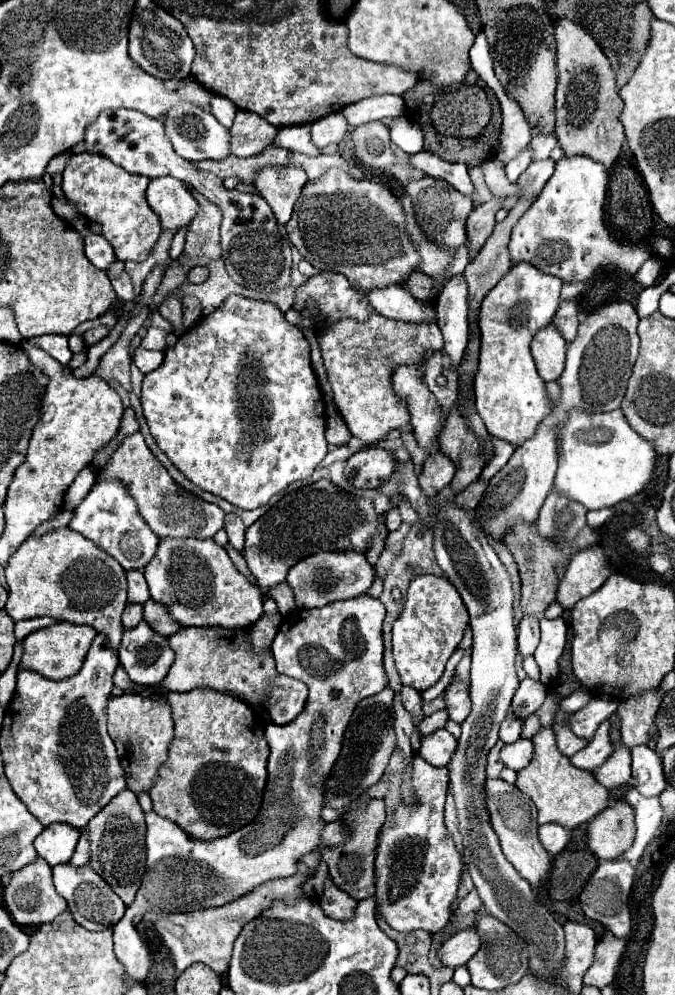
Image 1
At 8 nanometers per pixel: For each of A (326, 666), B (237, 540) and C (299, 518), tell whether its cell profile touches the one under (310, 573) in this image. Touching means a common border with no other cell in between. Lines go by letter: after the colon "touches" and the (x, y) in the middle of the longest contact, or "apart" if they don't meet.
A: touches (331, 602)
B: apart
C: touches (320, 551)

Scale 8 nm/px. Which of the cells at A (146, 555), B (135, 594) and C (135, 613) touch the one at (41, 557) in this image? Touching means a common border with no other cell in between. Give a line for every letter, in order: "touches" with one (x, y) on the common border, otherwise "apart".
A: touches (98, 547)
B: touches (126, 586)
C: touches (121, 616)

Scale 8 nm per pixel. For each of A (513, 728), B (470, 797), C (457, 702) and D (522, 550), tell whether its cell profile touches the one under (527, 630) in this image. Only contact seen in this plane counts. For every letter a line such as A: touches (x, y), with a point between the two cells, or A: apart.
A: apart
B: touches (516, 641)
C: apart
D: touches (529, 615)

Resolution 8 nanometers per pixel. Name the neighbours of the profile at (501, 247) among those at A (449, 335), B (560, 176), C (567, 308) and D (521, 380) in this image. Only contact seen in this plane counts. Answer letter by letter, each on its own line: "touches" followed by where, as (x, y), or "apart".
A: touches (468, 298)
B: touches (511, 232)
C: apart
D: touches (490, 289)

